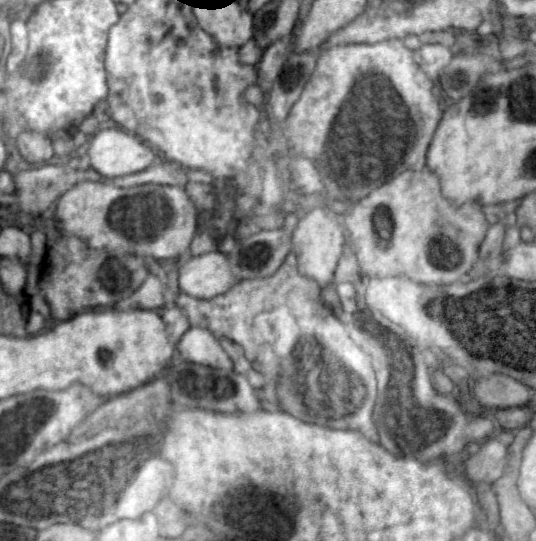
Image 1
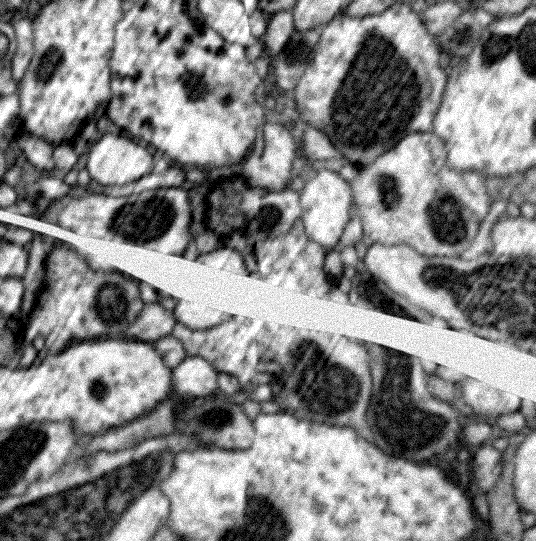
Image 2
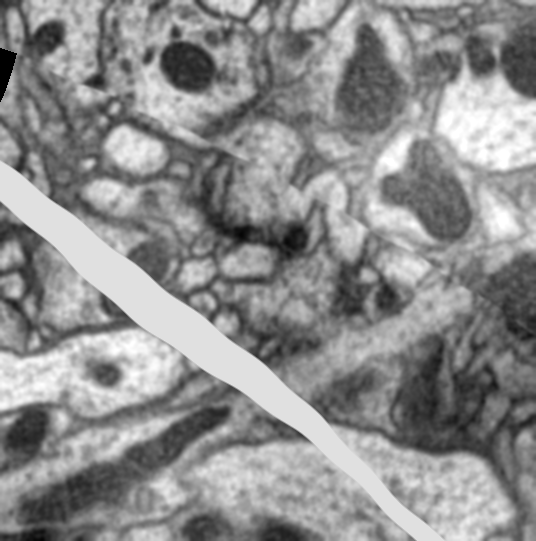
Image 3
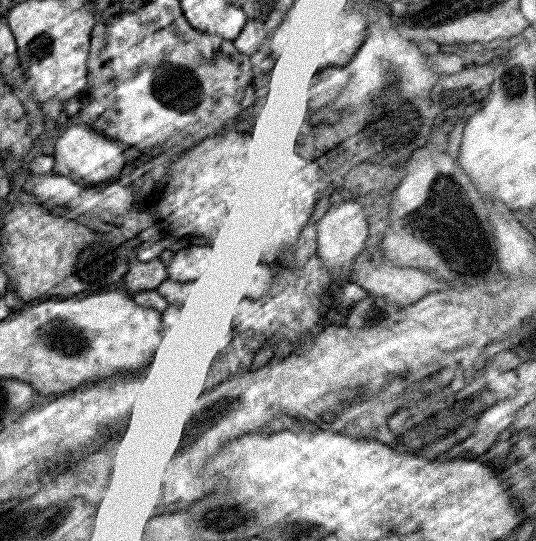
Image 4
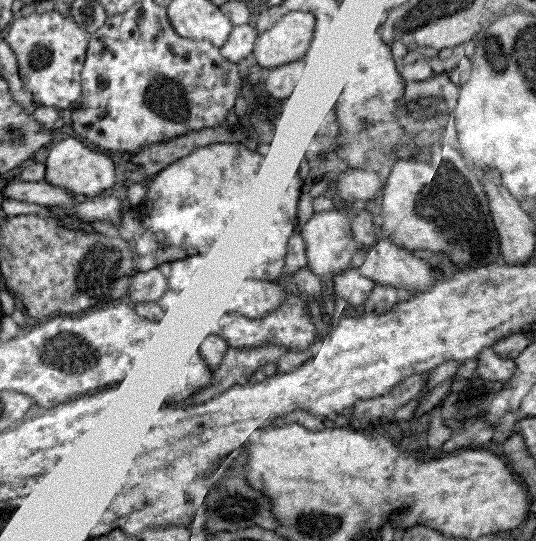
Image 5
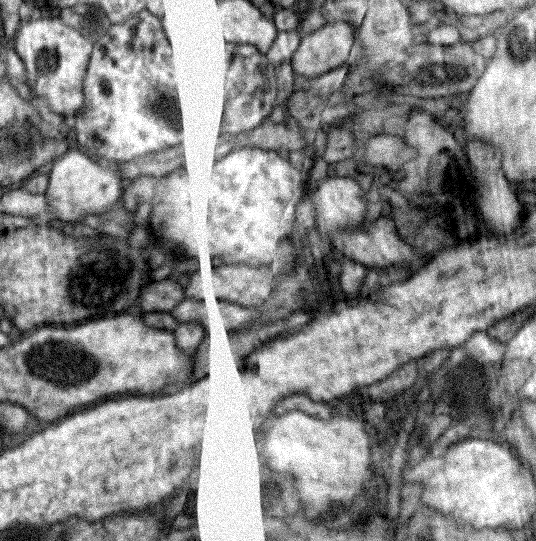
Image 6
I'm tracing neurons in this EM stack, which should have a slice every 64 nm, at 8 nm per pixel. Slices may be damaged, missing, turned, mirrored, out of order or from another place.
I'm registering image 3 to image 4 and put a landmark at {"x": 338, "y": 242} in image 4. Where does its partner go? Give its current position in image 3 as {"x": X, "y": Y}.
{"x": 347, "y": 223}

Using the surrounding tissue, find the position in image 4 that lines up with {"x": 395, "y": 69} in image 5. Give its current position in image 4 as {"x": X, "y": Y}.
{"x": 417, "y": 59}

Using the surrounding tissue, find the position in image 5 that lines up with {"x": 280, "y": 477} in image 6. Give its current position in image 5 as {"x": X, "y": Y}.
{"x": 272, "y": 490}

